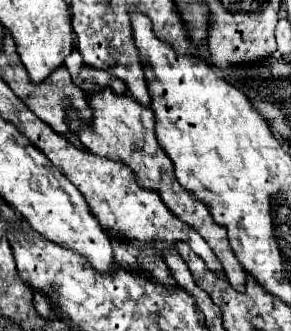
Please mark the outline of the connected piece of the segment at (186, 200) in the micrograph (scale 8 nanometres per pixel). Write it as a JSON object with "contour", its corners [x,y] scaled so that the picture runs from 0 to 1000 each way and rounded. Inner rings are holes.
{"contour":[[[351,266],[351,272],[330,272],[316,284],[296,284],[296,302],[309,314],[309,332],[323,338],[323,363],[309,363],[309,375],[296,375],[296,363],[268,363],[268,338],[254,338],[254,326],[227,326],[227,375],[241,375],[241,399],[254,399],[268,411],[268,423],[282,423],[282,435],[309,459],[330,459],[337,471],[371,471],[392,483],[405,477],[405,483],[433,489],[467,520],[474,550],[495,568],[536,574],[550,586],[550,598],[564,604],[564,616],[619,665],[632,665],[667,695],[680,695],[680,707],[715,731],[715,743],[735,755],[735,767],[763,792],[784,852],[804,858],[804,870],[818,870],[818,882],[832,882],[838,852],[845,852],[845,822],[838,822],[832,798],[811,785],[811,773],[784,737],[777,689],[742,677],[729,647],[722,647],[722,628],[708,616],[694,616],[680,598],[667,598],[667,586],[653,574],[625,568],[625,556],[605,544],[591,483],[577,477],[577,465],[550,447],[550,435],[536,423],[529,332],[495,326],[460,296],[426,290],[426,284],[399,284],[378,266]]]}

